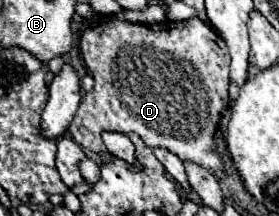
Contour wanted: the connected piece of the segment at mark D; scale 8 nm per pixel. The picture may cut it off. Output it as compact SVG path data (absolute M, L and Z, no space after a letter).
M100 16L92 22L92 26L88 26L80 38L80 52L82 52L82 58L94 78L94 88L90 92L84 92L82 96L82 102L80 102L80 108L78 112L74 114L74 120L70 124L70 132L72 132L72 138L86 150L92 150L92 152L104 152L104 144L102 144L102 138L100 134L104 130L112 130L112 132L122 132L122 134L128 134L128 132L134 132L138 134L146 146L150 148L168 148L172 154L176 154L178 158L182 160L192 160L204 168L208 168L216 178L222 178L222 160L216 152L216 144L214 144L214 132L216 132L216 126L220 122L220 112L222 108L228 106L228 88L230 88L230 54L228 54L228 46L226 42L210 28L206 26L200 18L188 18L184 22L158 22L158 24L132 24L128 20L120 20L116 16Z

